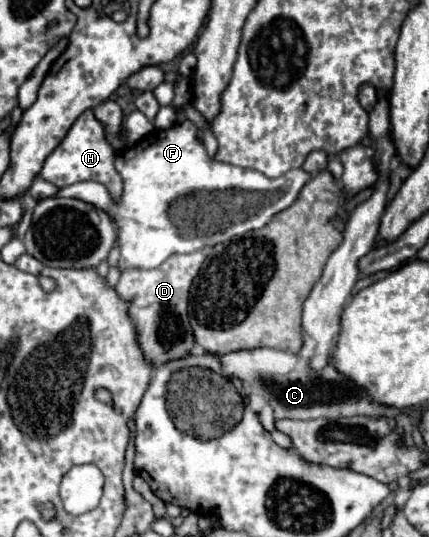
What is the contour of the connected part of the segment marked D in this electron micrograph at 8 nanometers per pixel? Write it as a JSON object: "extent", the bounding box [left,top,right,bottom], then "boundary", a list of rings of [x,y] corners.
{"extent":[115,251,205,367],"boundary":[[[197,251],[189,255],[171,255],[157,269],[121,273],[115,291],[123,301],[129,303],[129,317],[137,333],[137,343],[143,351],[145,361],[151,367],[161,367],[169,361],[183,359],[191,355],[191,349],[195,347],[187,303],[189,303],[191,283],[197,277],[203,261],[205,261],[203,253]]]}

